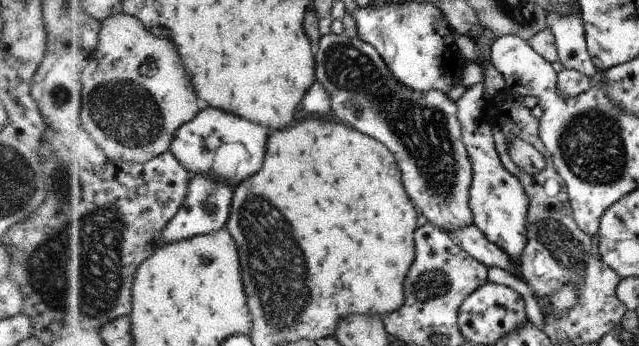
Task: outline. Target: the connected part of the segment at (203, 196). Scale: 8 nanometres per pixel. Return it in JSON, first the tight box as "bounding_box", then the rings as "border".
{"bounding_box":[165,174,235,245],"border":[[[192,174],[192,176],[194,178],[193,190],[190,191],[189,199],[186,200],[182,210],[178,212],[178,216],[165,228],[166,245],[226,229],[230,222],[235,199],[233,185],[216,181],[203,174]]]}

